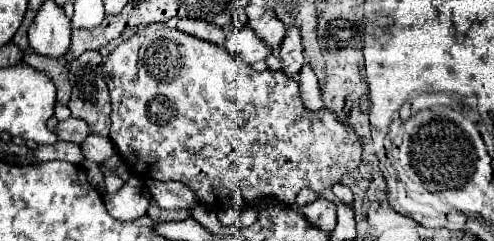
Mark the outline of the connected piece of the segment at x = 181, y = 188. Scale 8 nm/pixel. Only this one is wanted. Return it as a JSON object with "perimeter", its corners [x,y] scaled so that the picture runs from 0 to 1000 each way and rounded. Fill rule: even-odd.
{"perimeter":[[[294,755],[306,788],[306,813],[314,822],[314,838],[342,871],[342,863],[391,863],[399,855],[399,822],[395,805],[366,755]]]}

